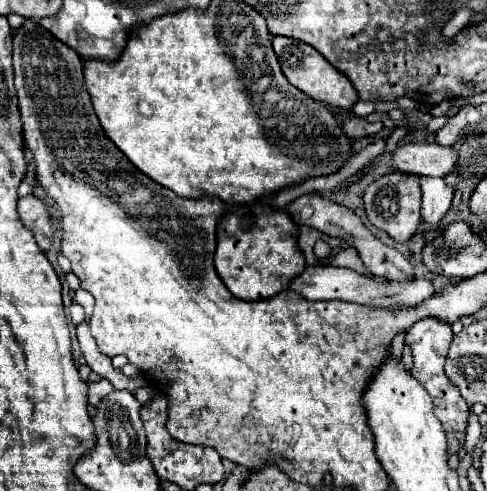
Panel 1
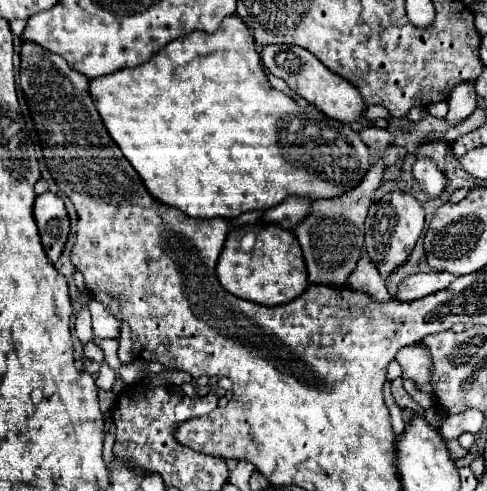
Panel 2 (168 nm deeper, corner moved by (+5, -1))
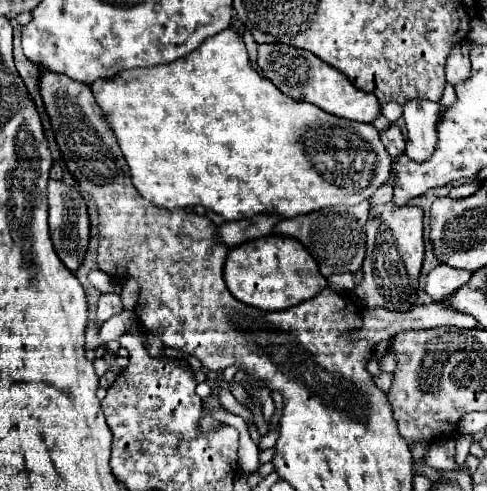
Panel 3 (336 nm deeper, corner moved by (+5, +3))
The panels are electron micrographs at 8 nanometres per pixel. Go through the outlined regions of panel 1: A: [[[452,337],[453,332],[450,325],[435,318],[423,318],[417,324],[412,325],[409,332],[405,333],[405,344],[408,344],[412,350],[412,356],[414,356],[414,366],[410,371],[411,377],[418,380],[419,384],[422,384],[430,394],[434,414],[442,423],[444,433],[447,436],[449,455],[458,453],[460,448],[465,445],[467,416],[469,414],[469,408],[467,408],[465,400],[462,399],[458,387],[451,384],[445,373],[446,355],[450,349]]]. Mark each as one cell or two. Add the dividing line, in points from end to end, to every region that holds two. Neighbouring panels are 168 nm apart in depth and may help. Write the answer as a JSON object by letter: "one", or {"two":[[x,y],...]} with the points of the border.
{"A":"one"}

